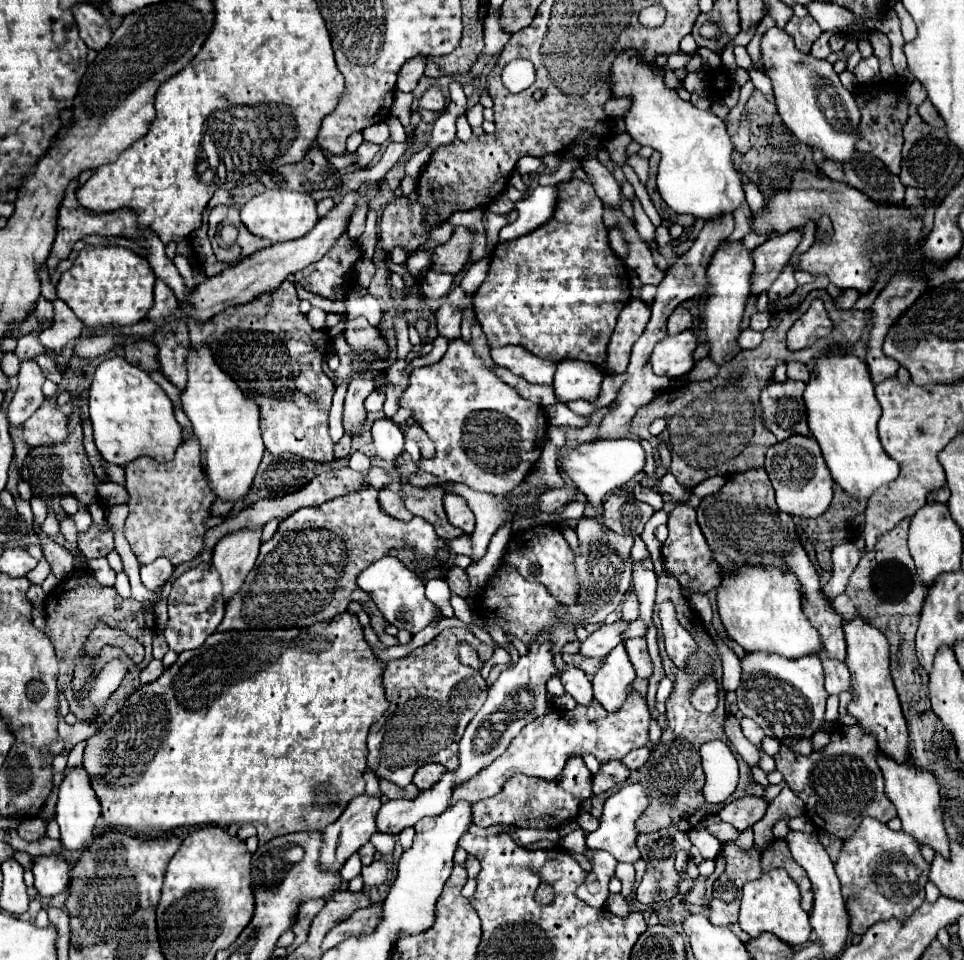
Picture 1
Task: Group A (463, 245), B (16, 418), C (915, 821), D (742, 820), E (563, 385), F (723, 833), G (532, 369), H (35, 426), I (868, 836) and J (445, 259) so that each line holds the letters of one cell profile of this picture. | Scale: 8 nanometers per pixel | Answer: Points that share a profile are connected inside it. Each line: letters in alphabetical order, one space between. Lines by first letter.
A J
B
C
D
E
F
G
H
I

